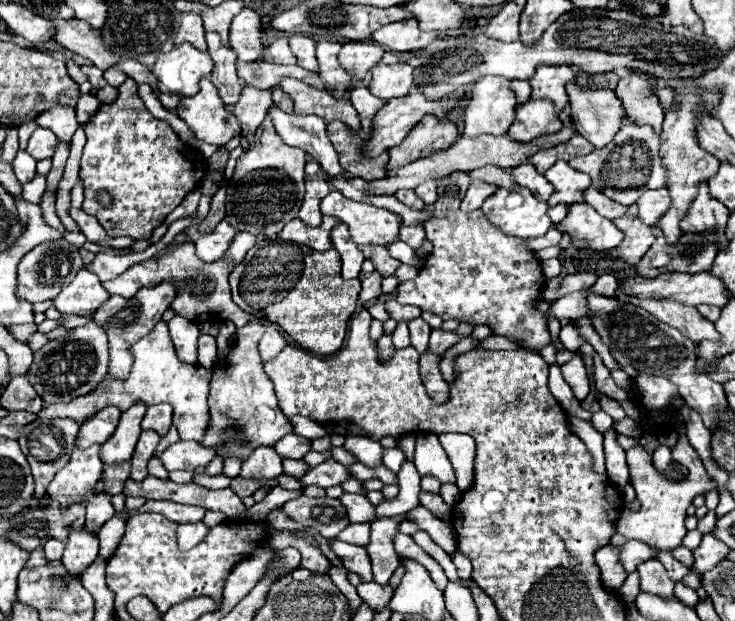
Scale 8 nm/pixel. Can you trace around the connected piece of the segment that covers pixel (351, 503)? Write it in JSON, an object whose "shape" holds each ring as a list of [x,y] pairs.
{"shape":[[[344,494],[340,500],[348,510],[350,522],[368,522],[370,524],[370,520],[376,520],[374,506],[370,504],[370,500],[364,494]]]}

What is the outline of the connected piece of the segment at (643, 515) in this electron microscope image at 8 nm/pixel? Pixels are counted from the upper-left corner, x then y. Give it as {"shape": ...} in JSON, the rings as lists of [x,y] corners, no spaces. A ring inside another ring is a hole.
{"shape":[[[682,426],[681,430],[680,439],[672,449],[672,455],[675,455],[676,462],[680,462],[682,466],[690,466],[690,474],[688,474],[688,478],[684,478],[680,482],[672,482],[666,486],[664,484],[648,484],[646,450],[642,446],[636,446],[636,448],[626,452],[626,460],[628,460],[628,468],[630,468],[630,480],[632,480],[632,486],[636,490],[636,498],[640,500],[640,510],[638,512],[624,512],[616,522],[616,530],[620,534],[624,534],[626,538],[646,542],[658,550],[674,550],[678,544],[682,544],[682,538],[686,534],[686,526],[684,526],[686,508],[692,504],[692,500],[696,496],[718,490],[718,484],[708,476],[700,456],[690,446],[685,426]],[[664,490],[666,490],[666,494],[664,494]]]}

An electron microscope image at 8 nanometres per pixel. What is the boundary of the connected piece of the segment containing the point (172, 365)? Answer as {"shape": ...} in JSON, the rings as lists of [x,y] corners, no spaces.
{"shape":[[[158,322],[150,334],[140,338],[132,346],[134,354],[134,366],[130,370],[130,376],[126,380],[112,380],[104,378],[102,384],[70,404],[52,404],[44,406],[40,410],[40,418],[44,420],[54,420],[54,418],[72,418],[78,424],[82,424],[88,416],[96,414],[102,408],[116,406],[118,410],[128,410],[134,402],[144,402],[144,404],[160,404],[168,402],[174,408],[174,426],[178,428],[178,434],[182,440],[202,440],[208,428],[210,412],[208,412],[208,390],[210,390],[210,376],[212,370],[206,370],[200,364],[186,364],[178,360],[174,352],[174,344],[168,334],[166,322]]]}

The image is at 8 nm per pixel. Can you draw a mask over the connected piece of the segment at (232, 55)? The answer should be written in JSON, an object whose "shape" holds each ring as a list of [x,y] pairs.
{"shape":[[[208,32],[206,34],[208,52],[214,60],[212,70],[212,84],[218,88],[218,94],[224,104],[236,104],[242,92],[242,80],[236,76],[236,52],[232,48],[226,48],[218,34]]]}

